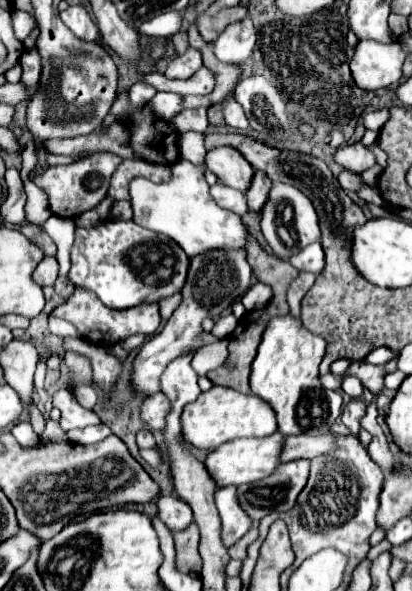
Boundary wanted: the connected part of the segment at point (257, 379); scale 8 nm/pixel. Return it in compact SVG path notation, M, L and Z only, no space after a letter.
M277 316L267 324L257 356L251 366L251 392L265 400L277 418L277 430L285 436L293 434L327 434L341 414L341 394L325 390L319 382L319 364L325 354L325 340L309 332L291 316Z

